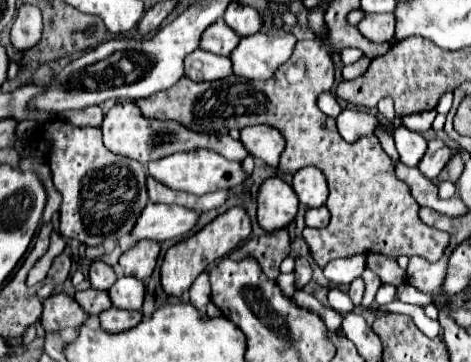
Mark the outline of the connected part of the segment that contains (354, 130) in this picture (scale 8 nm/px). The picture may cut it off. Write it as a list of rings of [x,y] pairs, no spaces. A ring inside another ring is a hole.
[[[343,109],[337,117],[337,129],[345,141],[357,141],[359,135],[375,133],[379,127],[385,127],[387,133],[393,133],[393,125],[381,123],[373,113],[361,109]]]

